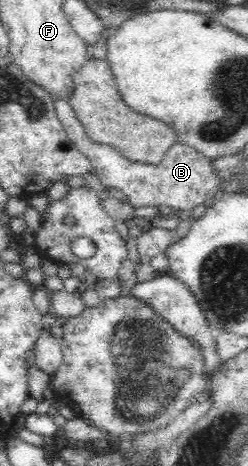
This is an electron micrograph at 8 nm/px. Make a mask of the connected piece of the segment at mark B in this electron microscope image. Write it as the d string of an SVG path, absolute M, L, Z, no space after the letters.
M53 98L57 117L60 119L69 139L89 158L93 171L106 188L119 189L125 194L128 202L134 207L167 205L171 209L192 210L201 205L207 198L218 197L219 178L213 172L211 160L199 153L194 147L177 141L155 165L134 162L121 155L113 146L95 143L88 138L83 124L76 118L68 99Z

